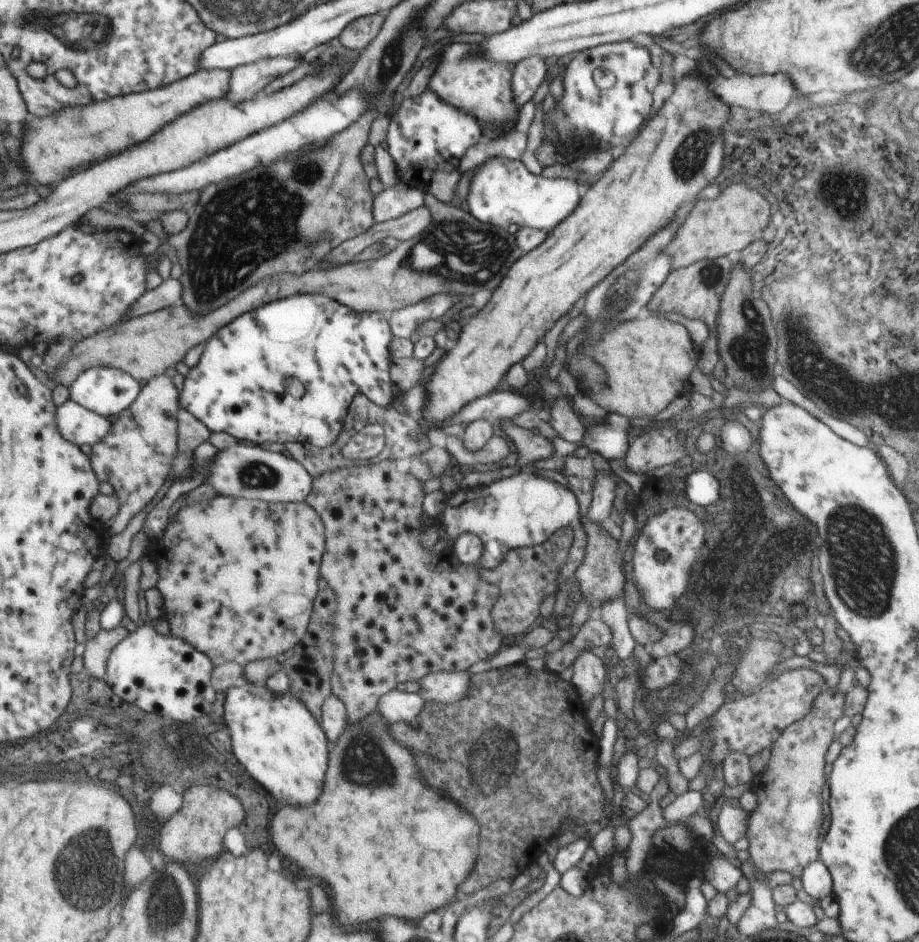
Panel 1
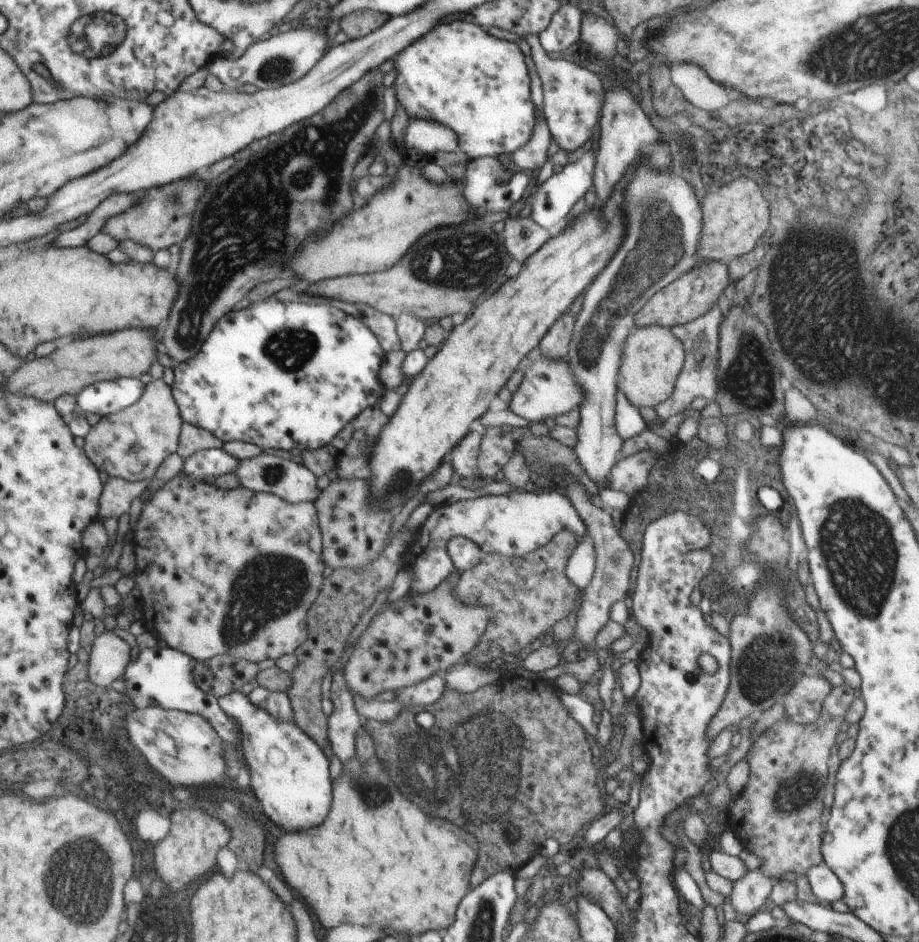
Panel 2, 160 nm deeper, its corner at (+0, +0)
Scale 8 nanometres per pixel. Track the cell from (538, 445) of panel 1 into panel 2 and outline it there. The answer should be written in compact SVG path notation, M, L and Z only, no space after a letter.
M567 475L563 480L571 484L570 487L567 487L569 500L577 510L579 517L584 521L587 534L592 537L595 548L595 571L589 585L580 591L581 607L577 610L576 622L578 643L585 646L590 654L590 648L596 647L594 646L596 635L610 620L610 607L614 602L623 600L627 595L626 592L630 588L630 576L632 576L632 568L634 568L635 563L630 546L620 535L610 513L590 503L585 494L586 488L583 485L578 484L577 481L567 477Z

